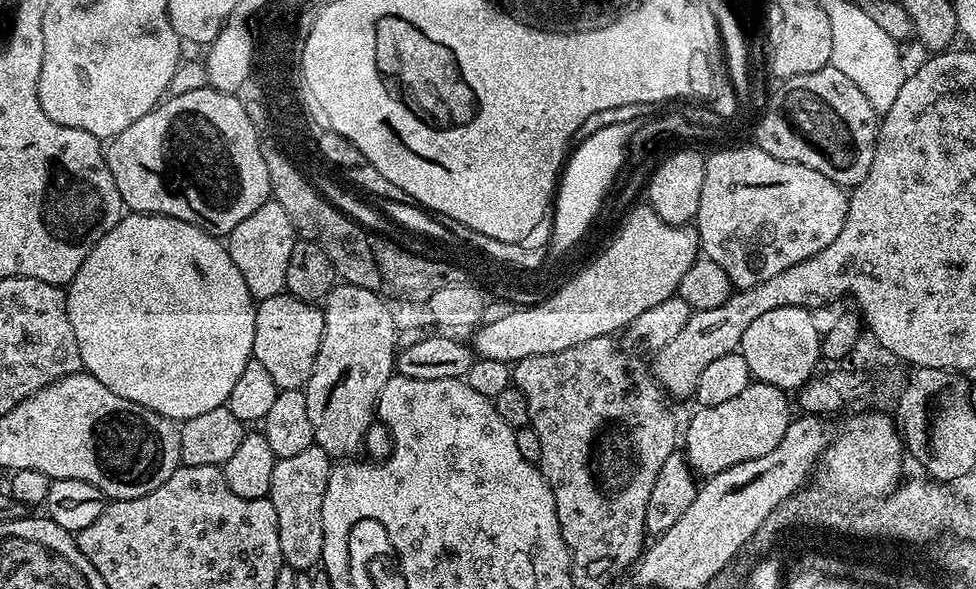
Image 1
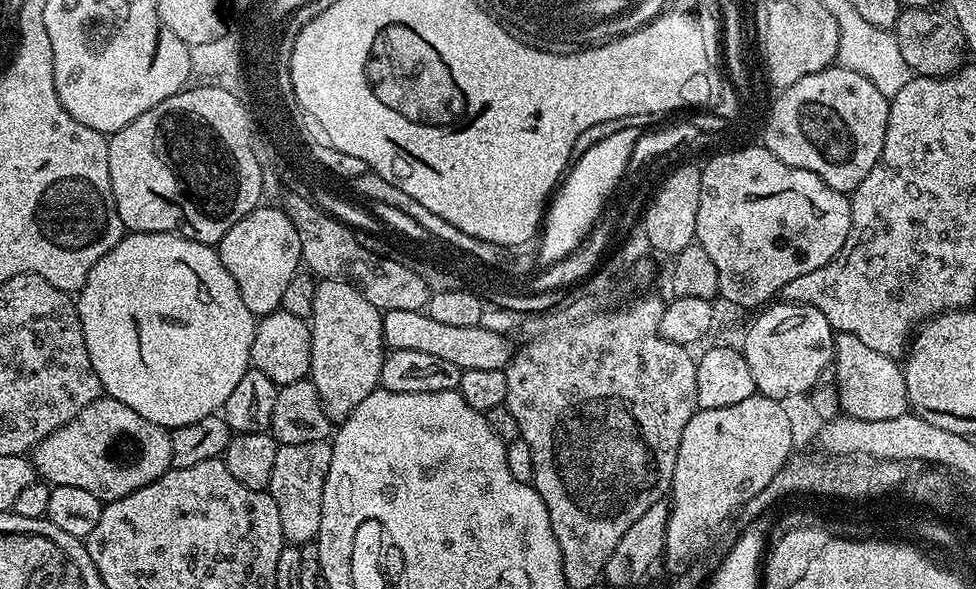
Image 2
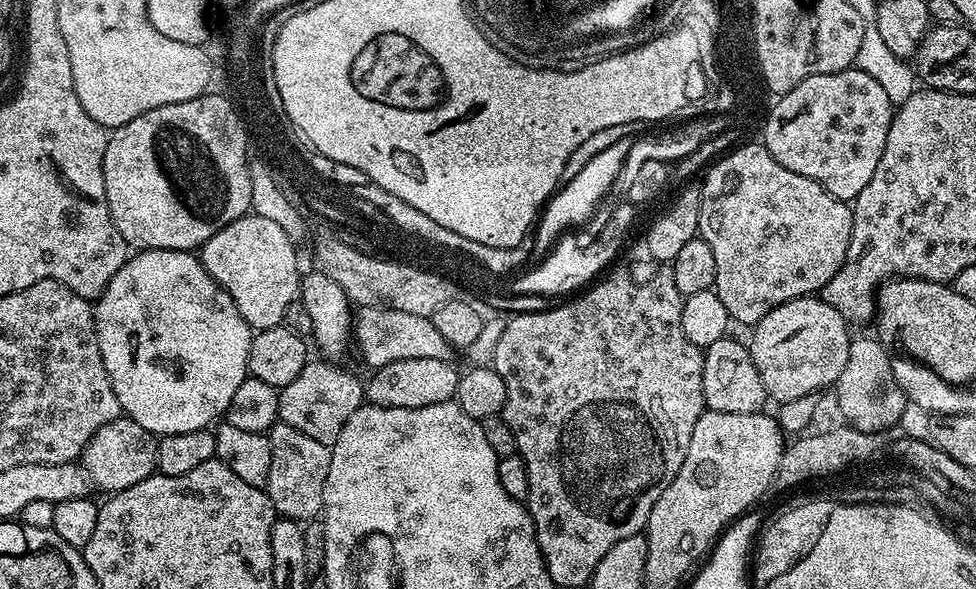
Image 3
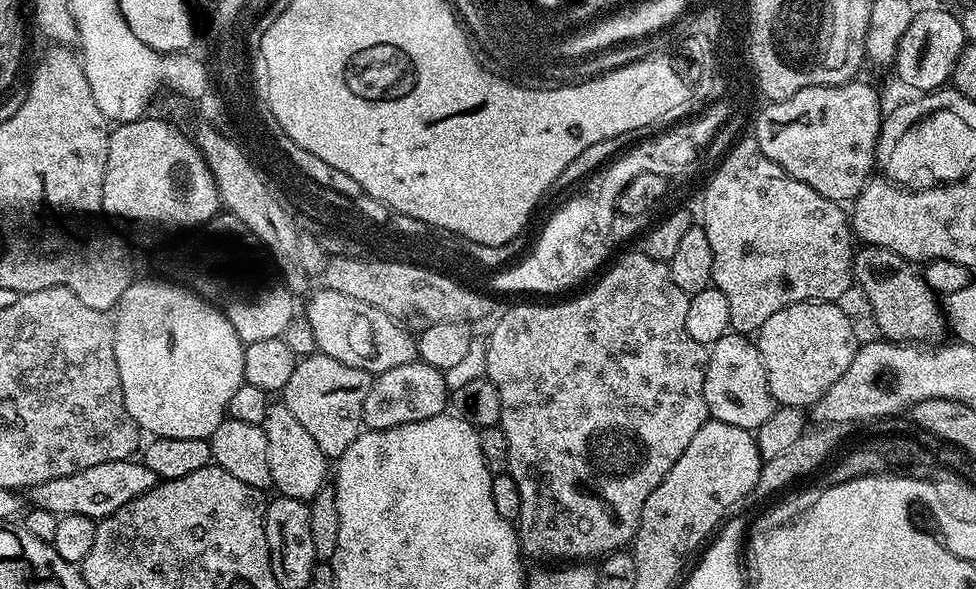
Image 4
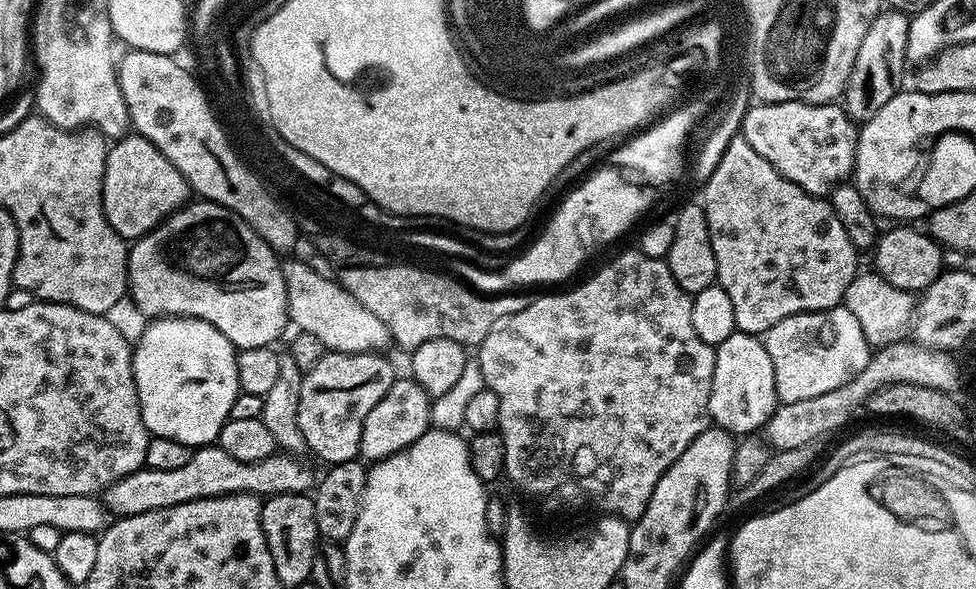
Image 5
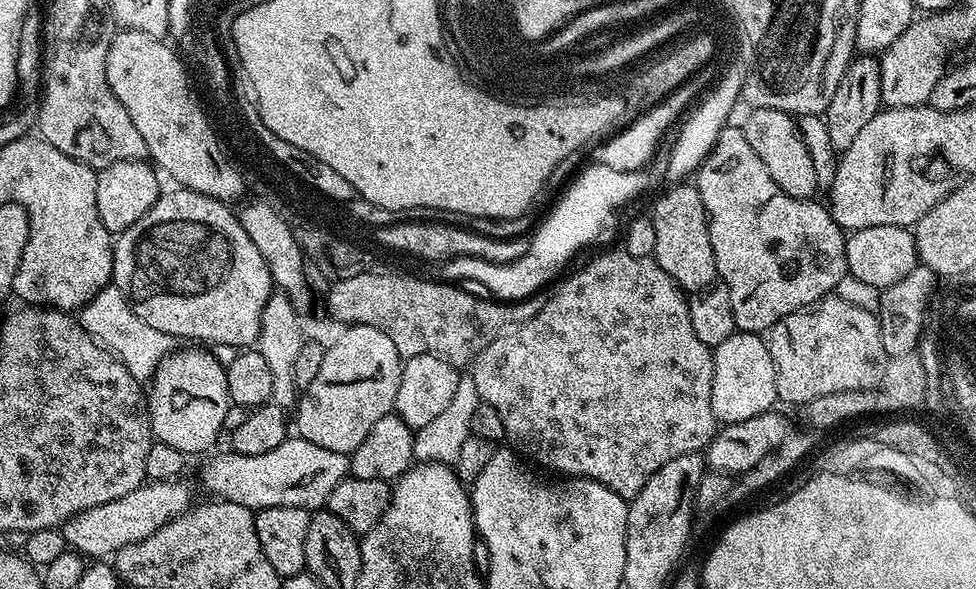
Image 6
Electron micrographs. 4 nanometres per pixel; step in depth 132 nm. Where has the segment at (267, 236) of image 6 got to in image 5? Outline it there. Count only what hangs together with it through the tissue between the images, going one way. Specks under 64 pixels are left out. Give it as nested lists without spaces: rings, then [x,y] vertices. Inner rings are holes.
[[[307,259],[283,261],[288,319],[301,332],[314,334],[329,352],[379,352],[389,347],[388,328],[354,294],[350,294],[335,279],[322,278],[312,270]]]

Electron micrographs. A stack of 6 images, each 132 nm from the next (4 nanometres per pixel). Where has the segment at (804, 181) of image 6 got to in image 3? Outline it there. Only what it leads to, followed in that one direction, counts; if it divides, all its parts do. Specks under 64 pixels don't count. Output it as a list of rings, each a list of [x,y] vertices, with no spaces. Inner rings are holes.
[[[858,67],[847,68],[834,74],[818,74],[802,81],[794,90],[782,99],[780,108],[774,105],[774,114],[768,123],[768,142],[764,146],[771,156],[786,170],[802,174],[821,184],[834,198],[851,202],[866,182],[870,182],[878,162],[882,159],[882,150],[886,150],[886,134],[890,130],[894,106],[886,98],[886,90]]]

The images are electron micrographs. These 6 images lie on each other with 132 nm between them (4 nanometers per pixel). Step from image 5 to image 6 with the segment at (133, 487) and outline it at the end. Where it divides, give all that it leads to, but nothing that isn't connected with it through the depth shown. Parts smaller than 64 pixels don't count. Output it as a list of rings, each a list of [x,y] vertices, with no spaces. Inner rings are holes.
[[[298,434],[289,435],[270,454],[238,454],[231,450],[220,452],[217,456],[209,455],[200,468],[200,484],[209,492],[209,497],[226,502],[234,502],[238,506],[246,506],[253,510],[273,508],[274,506],[298,506],[309,510],[320,510],[330,498],[330,490],[338,486],[350,472],[350,460],[345,453],[325,450],[322,446],[314,446],[314,442],[306,442]]]

